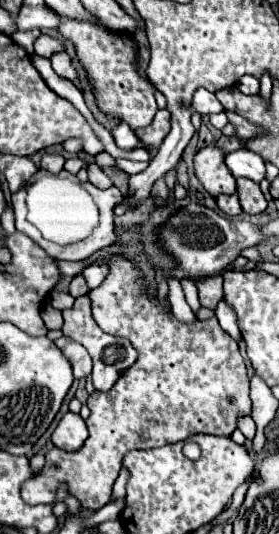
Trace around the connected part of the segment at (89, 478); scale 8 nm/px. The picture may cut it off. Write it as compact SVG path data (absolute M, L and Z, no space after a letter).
M112 258L110 274L88 296L92 300L92 314L98 326L112 336L130 340L138 350L138 360L128 372L122 374L112 390L90 394L88 408L92 414L86 420L90 432L88 440L78 452L64 452L56 448L46 452L46 464L42 472L22 484L22 498L28 504L54 504L56 488L60 488L60 484L66 484L68 492L78 498L82 508L100 510L110 502L112 486L120 474L120 462L126 452L158 448L170 442L188 440L188 436L194 434L232 436L232 432L238 428L238 418L252 414L248 376L238 350L238 342L220 328L216 318L196 320L196 324L180 324L180 320L172 316L168 302L160 302L156 296L148 294L144 274L126 258Z

